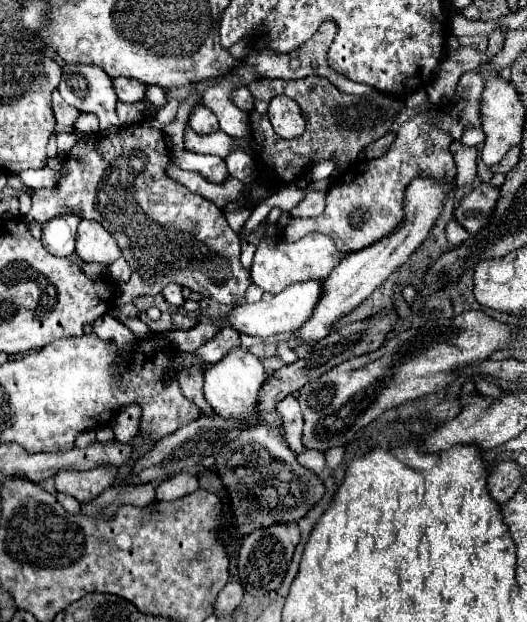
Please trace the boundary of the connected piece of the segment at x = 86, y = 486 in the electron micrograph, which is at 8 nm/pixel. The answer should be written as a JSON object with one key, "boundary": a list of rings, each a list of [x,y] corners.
{"boundary":[[[98,467],[88,471],[60,471],[56,475],[56,489],[76,497],[80,503],[86,503],[100,495],[106,487],[114,483],[118,475],[116,467]]]}

